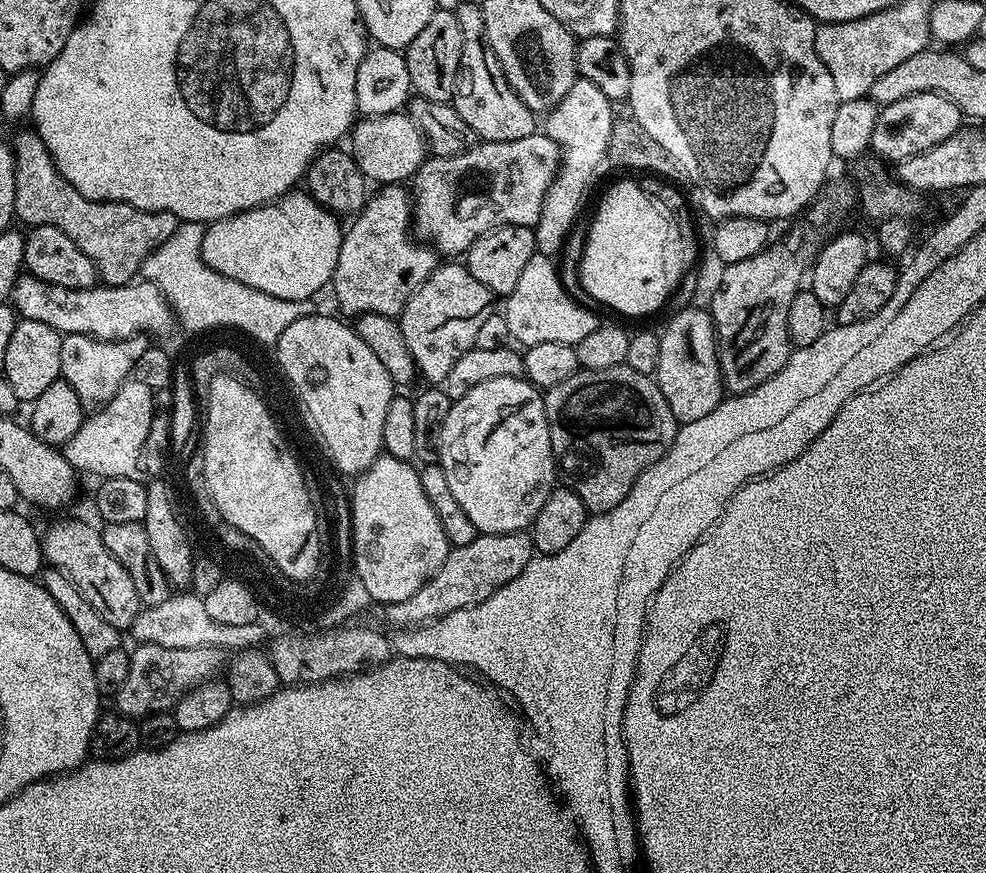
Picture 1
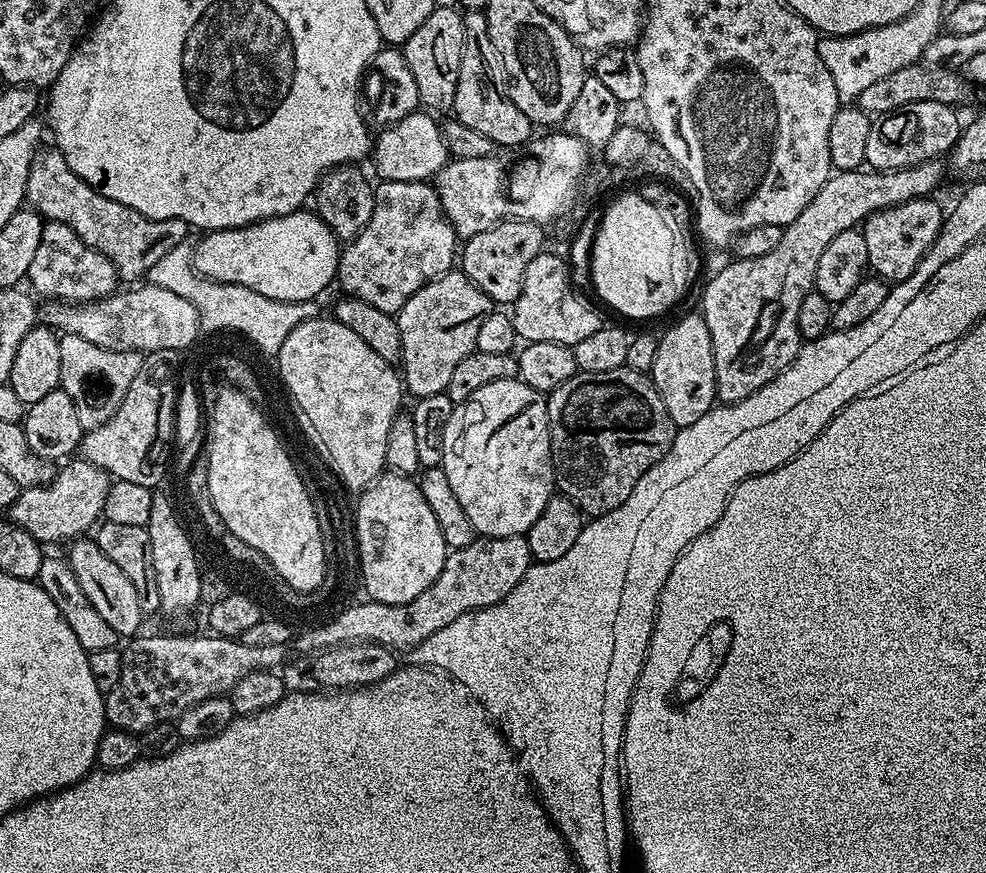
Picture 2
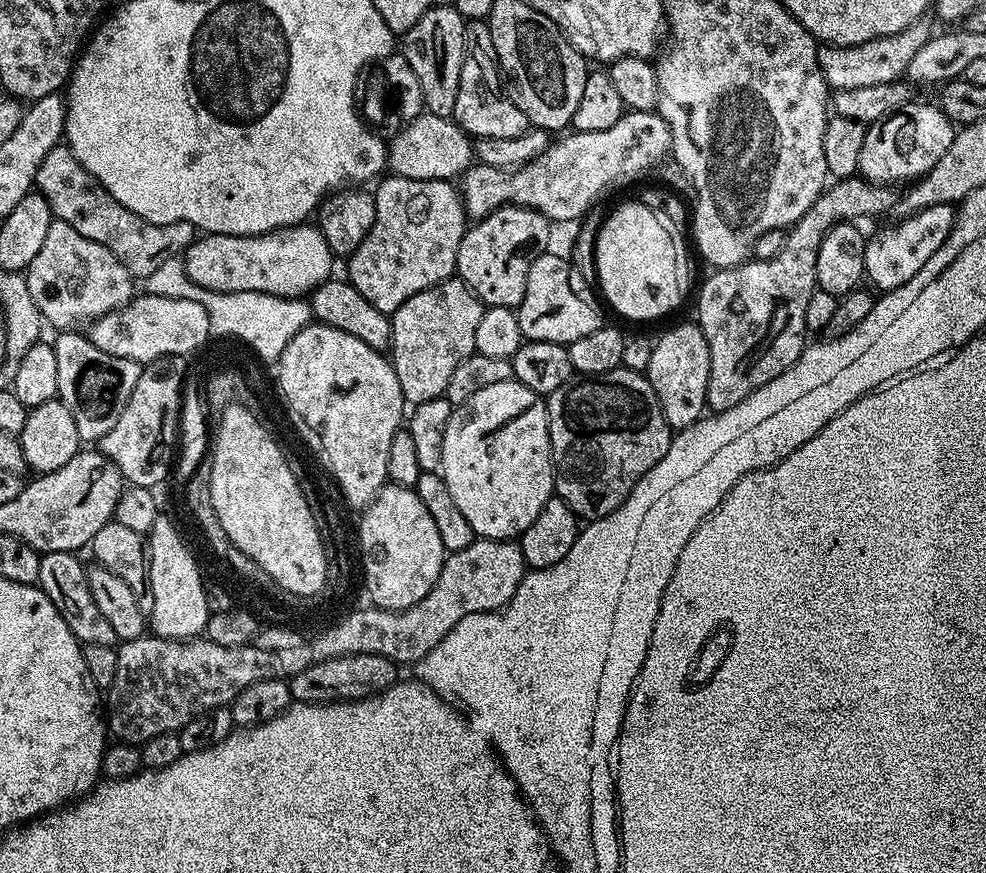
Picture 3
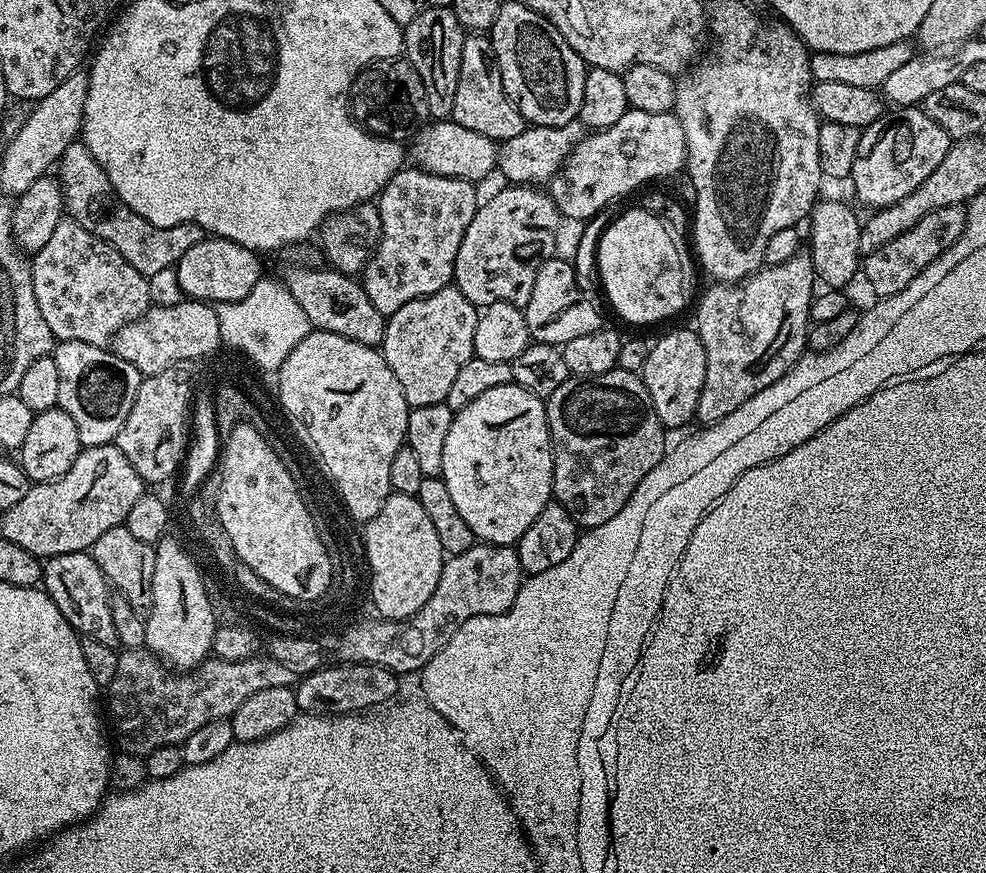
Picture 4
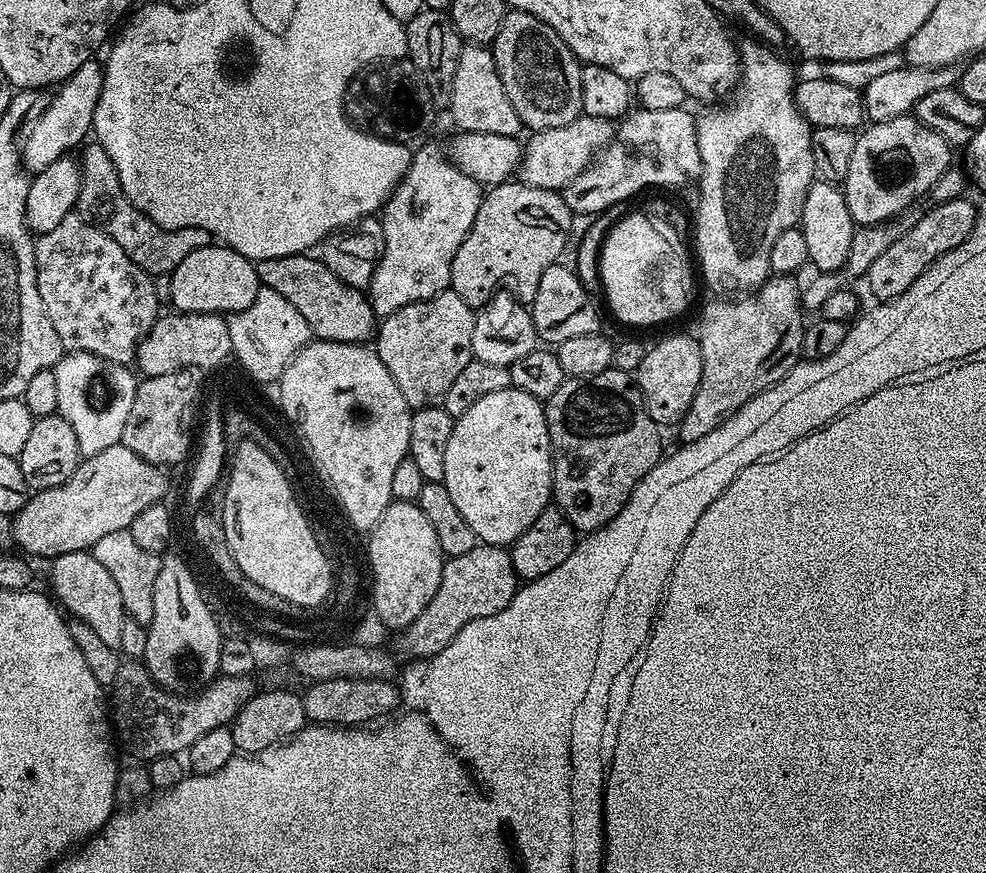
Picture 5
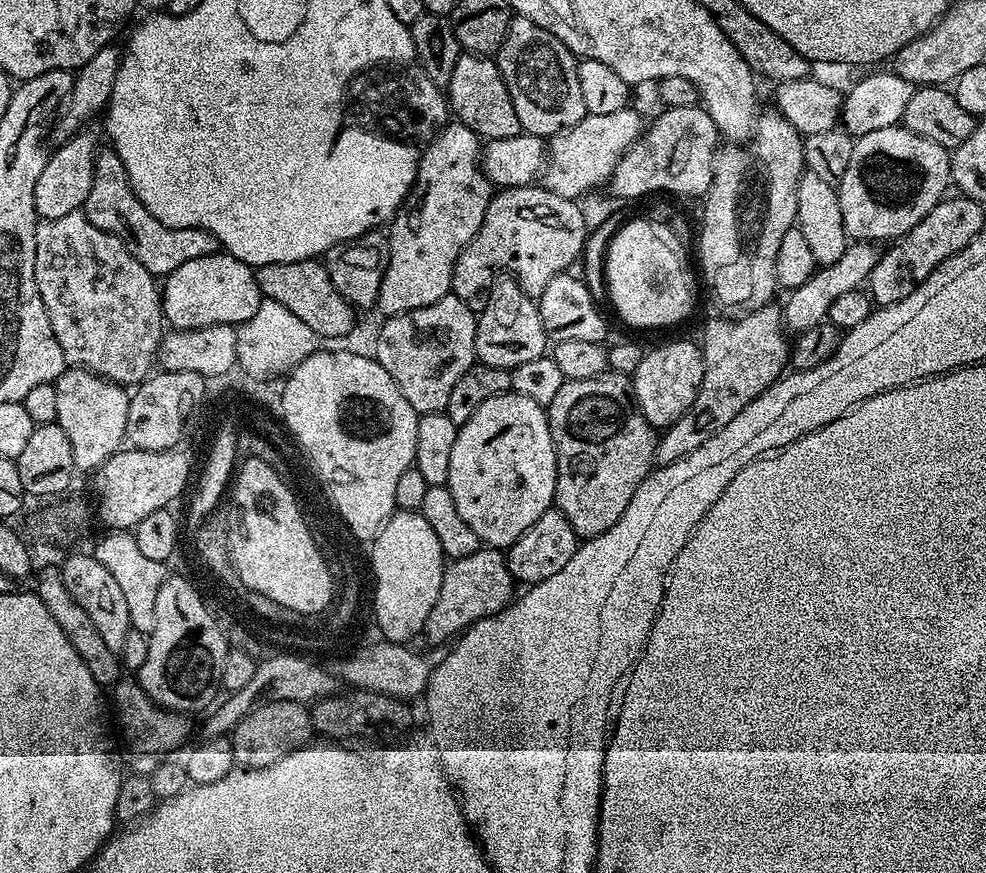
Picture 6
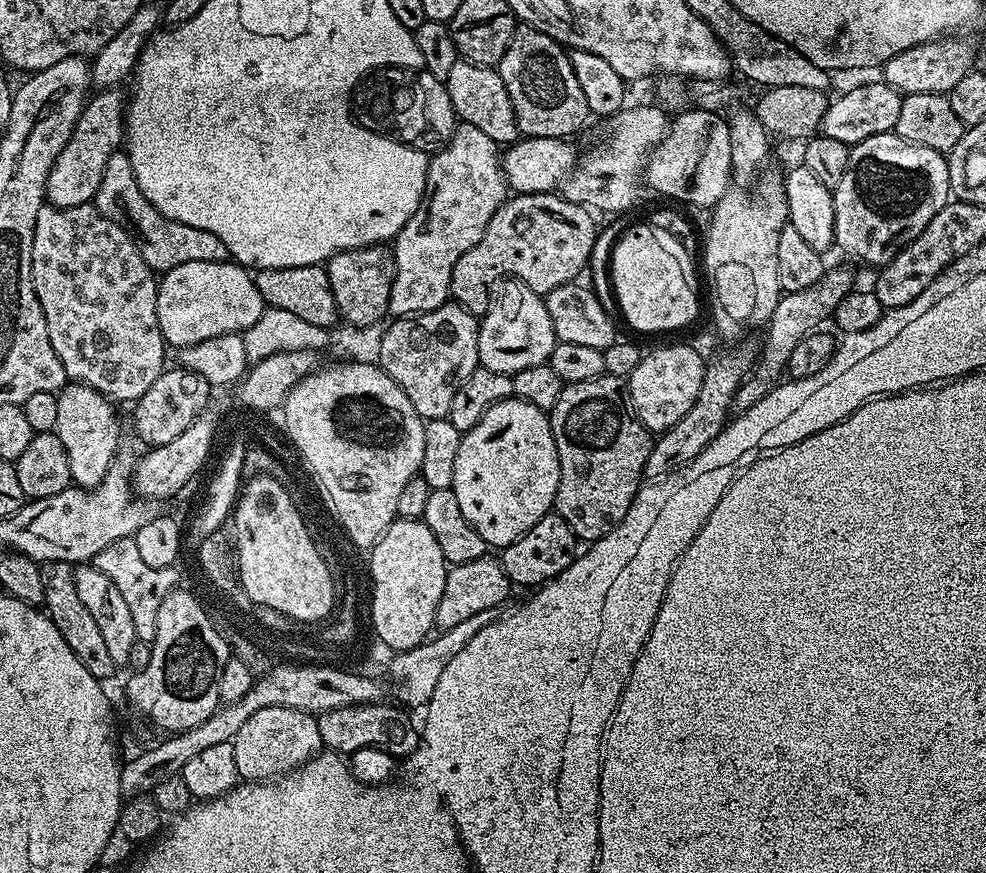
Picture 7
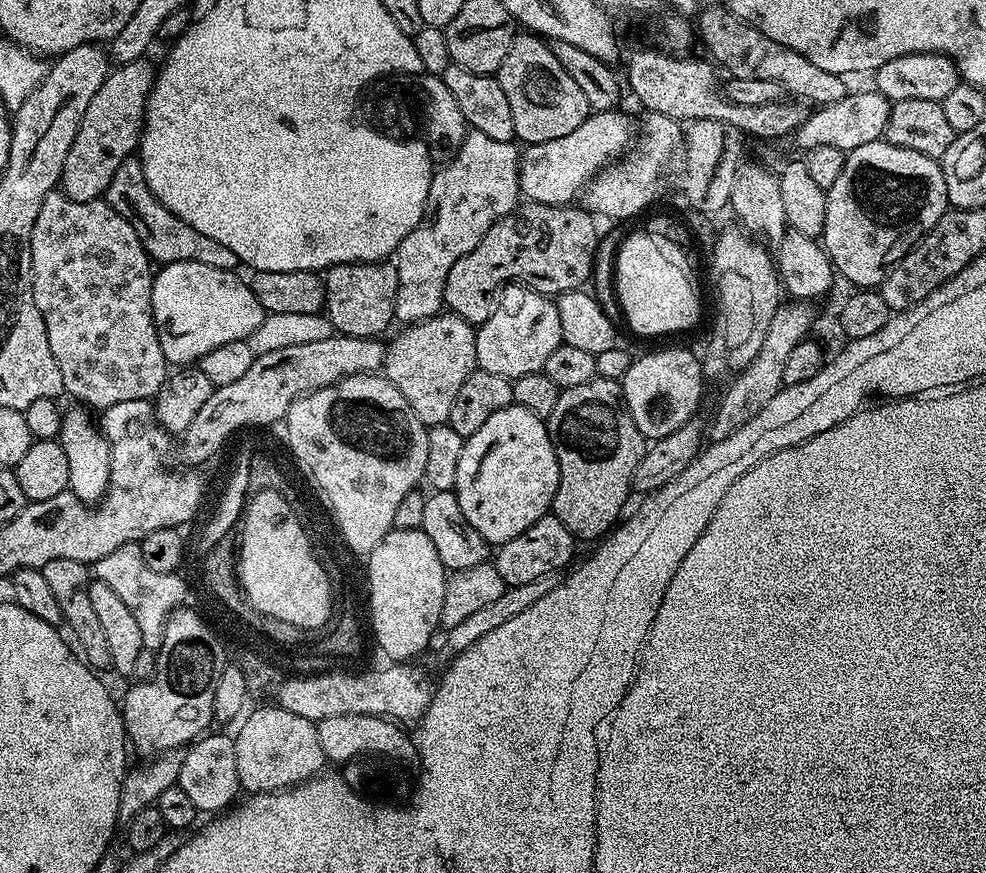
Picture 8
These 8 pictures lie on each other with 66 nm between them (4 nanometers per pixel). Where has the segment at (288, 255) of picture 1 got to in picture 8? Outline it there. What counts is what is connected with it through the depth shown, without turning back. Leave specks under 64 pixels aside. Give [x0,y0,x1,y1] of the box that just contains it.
[152,262,264,366]

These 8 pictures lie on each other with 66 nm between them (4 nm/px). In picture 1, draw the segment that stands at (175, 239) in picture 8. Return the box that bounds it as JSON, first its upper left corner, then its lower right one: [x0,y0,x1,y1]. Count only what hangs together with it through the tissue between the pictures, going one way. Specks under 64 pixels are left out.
[10,130,178,286]

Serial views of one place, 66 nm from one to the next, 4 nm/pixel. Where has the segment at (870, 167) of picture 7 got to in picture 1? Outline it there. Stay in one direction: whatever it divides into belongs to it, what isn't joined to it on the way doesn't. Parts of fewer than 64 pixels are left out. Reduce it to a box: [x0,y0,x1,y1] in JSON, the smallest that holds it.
[870,92,961,162]

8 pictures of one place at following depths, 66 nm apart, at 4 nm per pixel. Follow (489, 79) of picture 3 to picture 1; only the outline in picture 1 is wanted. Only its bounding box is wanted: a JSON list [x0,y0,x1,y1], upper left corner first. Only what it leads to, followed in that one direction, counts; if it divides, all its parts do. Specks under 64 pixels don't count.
[450,2,538,142]

